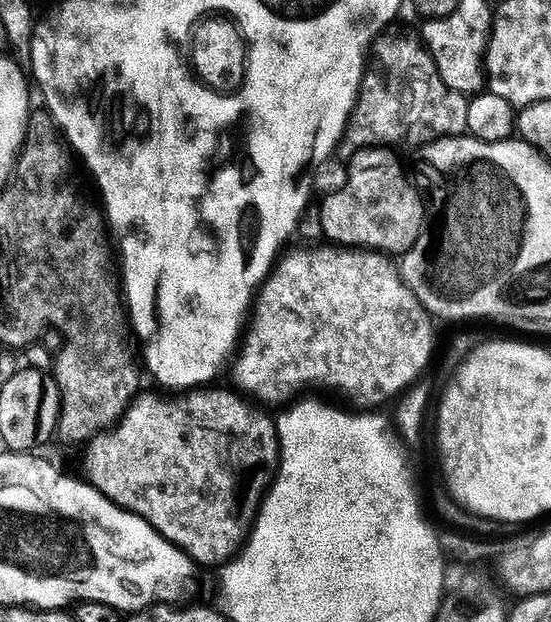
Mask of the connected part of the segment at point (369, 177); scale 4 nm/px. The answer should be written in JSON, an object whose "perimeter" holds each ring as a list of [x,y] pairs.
{"perimeter":[[[367,147],[349,158],[346,182],[317,206],[320,219],[316,225],[322,228],[327,242],[339,247],[365,247],[387,255],[405,255],[417,246],[414,244],[422,233],[426,209],[394,153],[397,152],[390,147]]]}

